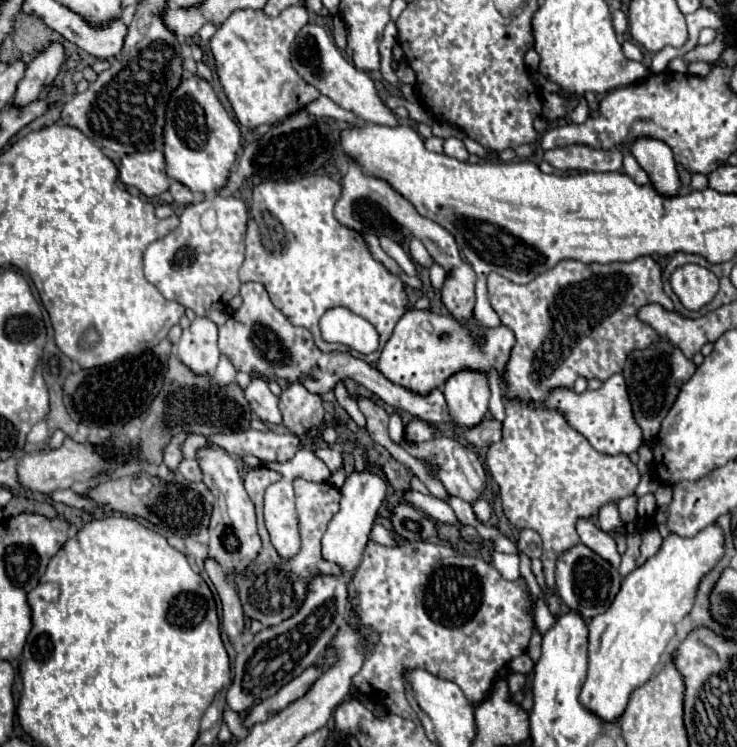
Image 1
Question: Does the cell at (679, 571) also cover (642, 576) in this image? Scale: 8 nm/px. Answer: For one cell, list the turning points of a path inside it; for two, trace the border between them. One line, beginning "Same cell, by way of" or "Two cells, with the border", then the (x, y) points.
Same cell, by way of (660, 577)

